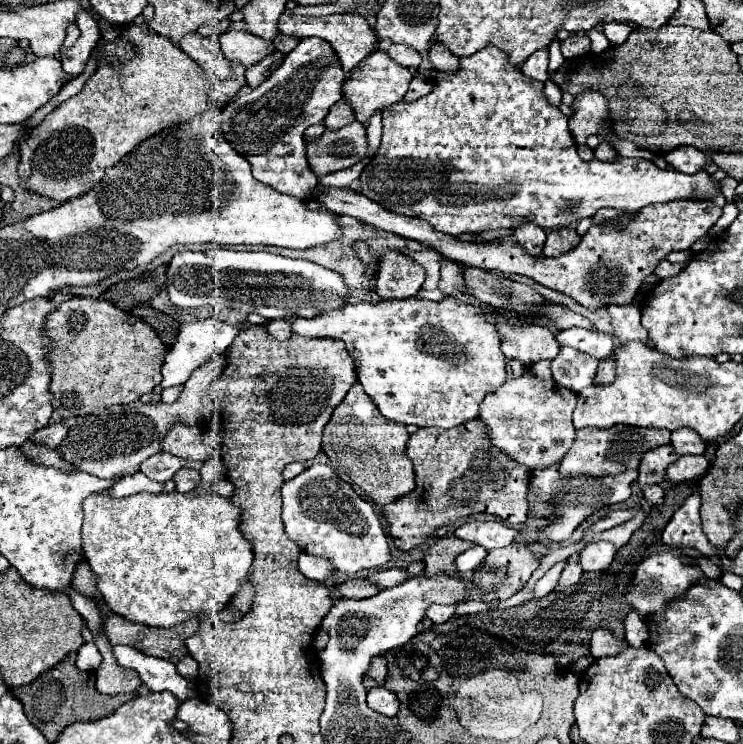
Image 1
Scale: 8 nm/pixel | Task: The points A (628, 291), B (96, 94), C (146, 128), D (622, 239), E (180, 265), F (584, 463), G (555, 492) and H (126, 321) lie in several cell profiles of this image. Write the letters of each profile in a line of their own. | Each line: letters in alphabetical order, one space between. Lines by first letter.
A D
B C
E
F
G
H

